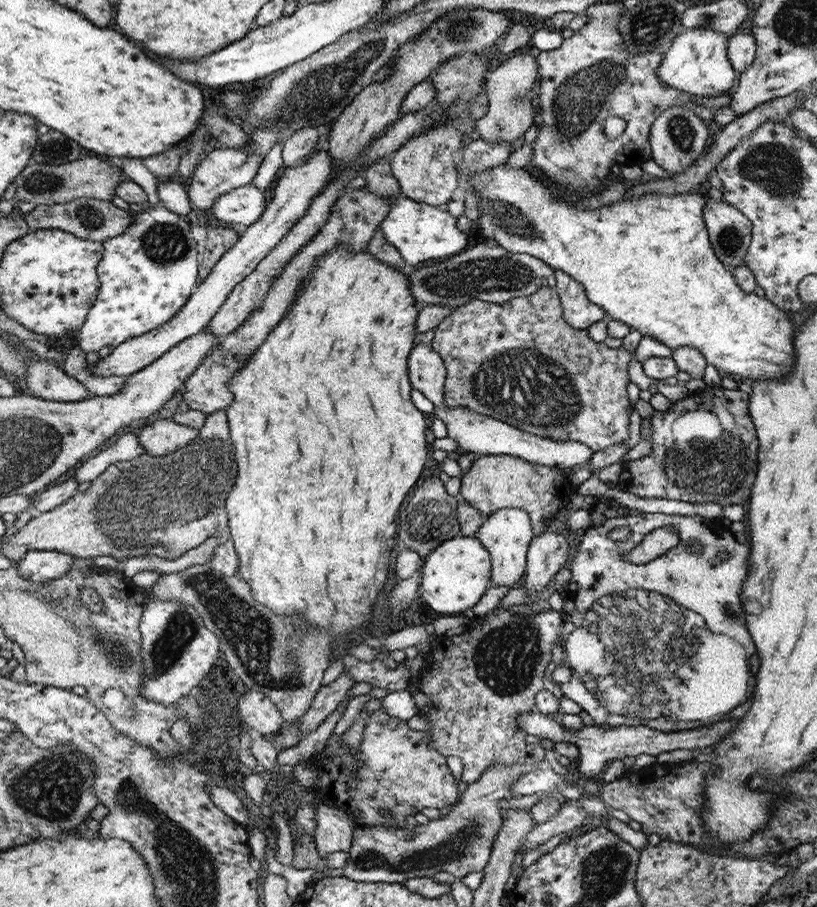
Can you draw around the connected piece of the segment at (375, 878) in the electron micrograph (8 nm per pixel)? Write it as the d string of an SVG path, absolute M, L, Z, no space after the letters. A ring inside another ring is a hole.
M530 757L525 763L516 761L511 765L492 765L477 781L467 783L466 790L452 810L438 820L416 827L407 825L402 829L356 826L342 877L355 881L404 884L412 878L431 877L437 872L449 872L461 880L471 873L482 872L489 863L495 837L504 823L500 800L510 797L511 786L522 775L543 768L548 763L558 768L555 757L546 757L542 762Z

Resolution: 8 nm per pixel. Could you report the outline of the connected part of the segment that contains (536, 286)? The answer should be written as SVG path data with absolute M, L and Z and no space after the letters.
M478 243L458 255L437 261L432 266L407 269L411 291L421 306L459 307L475 300L507 303L508 300L534 295L544 287L556 284L555 269L547 262L526 253L516 254L496 244Z

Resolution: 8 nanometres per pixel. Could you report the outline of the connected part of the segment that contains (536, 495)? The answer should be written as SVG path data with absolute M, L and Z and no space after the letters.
M483 455L461 477L462 499L474 505L486 518L498 510L521 508L531 517L535 536L544 534L544 521L552 520L570 501L572 485L562 470L542 466L510 455Z

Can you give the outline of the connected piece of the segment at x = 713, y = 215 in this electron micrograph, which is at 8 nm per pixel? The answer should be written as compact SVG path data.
M707 195L704 198L703 219L716 258L728 268L745 264L752 223L730 203L724 200L717 202Z

